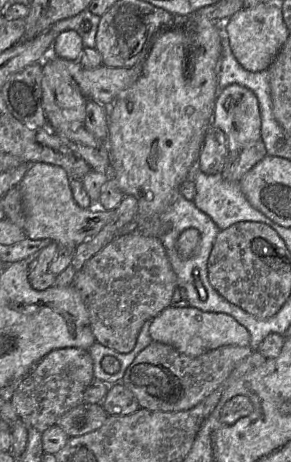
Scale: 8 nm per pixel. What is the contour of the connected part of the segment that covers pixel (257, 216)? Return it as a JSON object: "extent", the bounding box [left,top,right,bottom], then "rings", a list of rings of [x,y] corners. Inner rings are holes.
{"extent":[187,166,274,230],"rings":[[[198,166],[191,170],[187,179],[195,184],[195,205],[208,215],[220,230],[241,221],[262,222],[272,227],[274,221],[249,203],[239,182],[224,179],[222,173],[205,174]]]}

